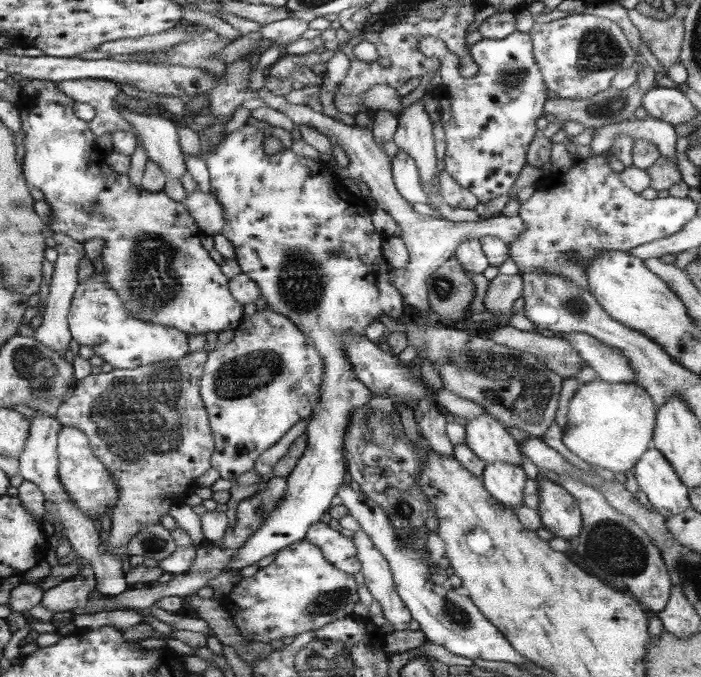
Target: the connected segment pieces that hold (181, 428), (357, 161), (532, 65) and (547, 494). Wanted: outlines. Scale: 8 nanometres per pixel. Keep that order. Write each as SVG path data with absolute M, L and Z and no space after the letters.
M201 349L181 359L89 374L78 380L72 399L60 406L56 413L60 425L76 428L88 436L96 458L111 470L120 486L119 502L110 514L112 529L109 540L103 543L106 554L114 556L106 549L127 546L140 529L148 524L160 523L160 516L169 514L170 507L180 502L180 494L186 494L192 488L192 482L210 468L210 454L215 453L214 432L208 426L207 406L200 400L200 378L207 356L208 352Z
M247 86L245 91L248 98L254 97L264 100L266 107L275 108L288 115L296 125L304 123L316 127L328 138L334 139L341 149L344 149L350 159L349 167L341 172L331 167L331 171L341 176L342 179L348 177L356 181L366 182L372 198L378 205L377 208L391 214L394 222L398 223L401 234L399 237L404 241L409 252L409 263L402 268L392 270L392 282L403 294L408 306L412 306L416 310L416 318L409 320L421 327L428 324L428 315L432 313L430 299L428 298L427 281L439 266L455 256L456 249L462 242L469 238L479 239L484 235L494 235L509 244L519 238L519 234L523 233L524 229L527 229L523 219L518 215L506 217L506 215L500 214L489 219L482 219L482 221L453 222L440 218L438 215L420 214L400 195L399 189L395 186L392 157L386 155L384 149L377 145L369 127L345 124L324 115L324 113L314 111L306 103L292 105L286 101L286 97L272 94L269 90L266 90L265 86L258 91L258 95L254 94L250 86Z
M516 31L504 38L504 40L488 40L487 38L483 38L482 40L472 44L470 47L470 52L472 52L472 61L478 65L478 74L476 76L472 76L470 78L466 78L462 76L461 73L461 58L456 54L453 54L451 51L446 49L446 45L437 38L432 36L424 37L421 39L420 52L425 54L428 58L436 58L438 62L440 62L440 78L442 82L437 86L430 94L439 100L441 106L441 123L445 130L446 137L446 151L444 157L444 169L446 169L460 186L467 188L472 191L477 198L479 203L486 203L490 200L493 200L497 197L504 197L504 195L509 195L509 190L513 187L515 180L519 177L521 170L524 168L524 165L527 163L527 150L530 146L531 140L535 137L537 128L536 128L536 120L539 117L542 117L545 112L545 103L547 102L548 92L547 86L545 84L545 78L542 76L542 72L538 70L538 66L536 66L535 56L534 56L534 42L530 33L525 33L521 31Z
M550 480L536 482L540 499L537 511L542 527L554 537L573 542L579 537L584 523L578 499L558 483Z

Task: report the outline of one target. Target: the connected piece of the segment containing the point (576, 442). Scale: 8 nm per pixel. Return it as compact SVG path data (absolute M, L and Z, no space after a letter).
M599 378L583 384L570 399L562 442L588 465L626 474L648 450L652 432L655 432L654 404L645 388L636 383L616 384Z

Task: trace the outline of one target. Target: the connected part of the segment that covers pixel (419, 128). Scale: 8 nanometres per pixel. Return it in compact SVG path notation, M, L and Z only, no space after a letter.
M419 100L407 106L398 116L398 126L393 141L399 150L415 161L419 170L419 179L423 191L430 199L430 207L434 209L442 202L440 194L435 188L433 178L437 176L437 162L434 151L434 135L432 135L433 122L426 114Z

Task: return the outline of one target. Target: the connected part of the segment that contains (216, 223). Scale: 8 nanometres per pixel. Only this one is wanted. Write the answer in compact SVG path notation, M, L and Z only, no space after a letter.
M199 190L194 191L190 196L186 194L184 207L192 214L206 234L220 234L227 226L223 217L224 208L210 192Z

